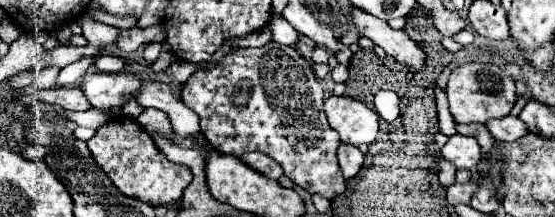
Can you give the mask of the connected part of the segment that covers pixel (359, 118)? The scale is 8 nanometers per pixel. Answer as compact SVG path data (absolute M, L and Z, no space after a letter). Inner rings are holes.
M331 96L329 100L325 100L325 114L331 128L339 132L341 142L353 146L369 146L375 142L379 116L363 102L345 96Z

